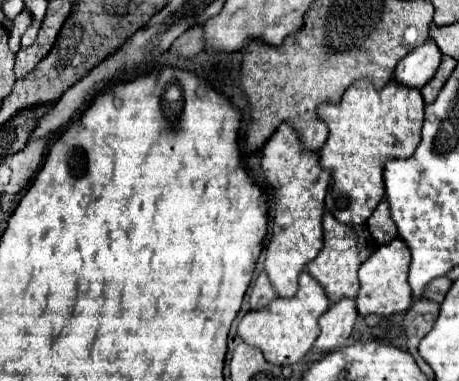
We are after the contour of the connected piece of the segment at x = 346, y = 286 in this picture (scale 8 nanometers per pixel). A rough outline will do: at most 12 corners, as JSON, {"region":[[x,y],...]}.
{"region":[[323,216],[307,272],[331,304],[355,298],[357,270],[379,248],[367,226]]}

